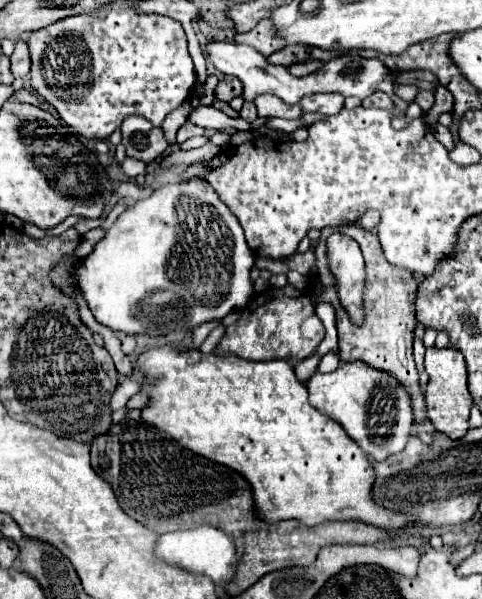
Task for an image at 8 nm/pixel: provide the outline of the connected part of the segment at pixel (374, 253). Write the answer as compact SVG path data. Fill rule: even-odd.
M347 224L347 226L327 226L327 230L321 230L321 238L315 246L315 258L317 258L317 282L323 286L323 294L313 296L313 302L327 302L335 308L335 324L339 332L339 352L341 358L347 362L367 362L367 366L375 370L383 370L387 374L393 374L393 378L407 390L413 406L413 422L415 422L415 434L425 442L433 442L433 428L423 428L427 424L427 412L425 412L425 396L419 388L419 376L413 362L413 330L417 326L415 320L415 294L419 288L419 282L409 270L403 270L399 266L391 266L379 246L379 238L375 232L363 230L359 224ZM333 232L343 232L351 238L355 238L361 246L361 252L365 256L365 270L367 270L367 282L365 282L365 294L363 294L363 308L365 308L365 322L361 326L355 326L347 314L347 310L341 306L337 298L337 290L333 284L329 268L327 268L327 254L325 254L325 240Z

